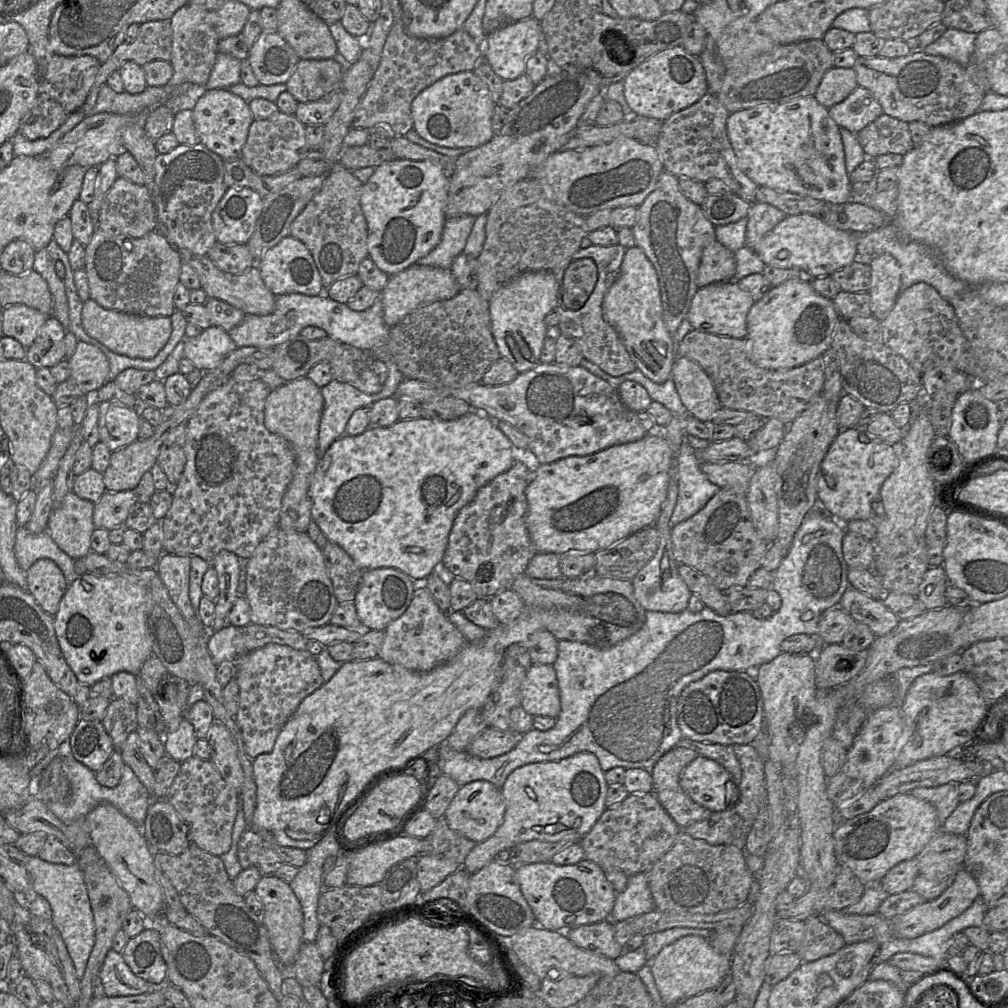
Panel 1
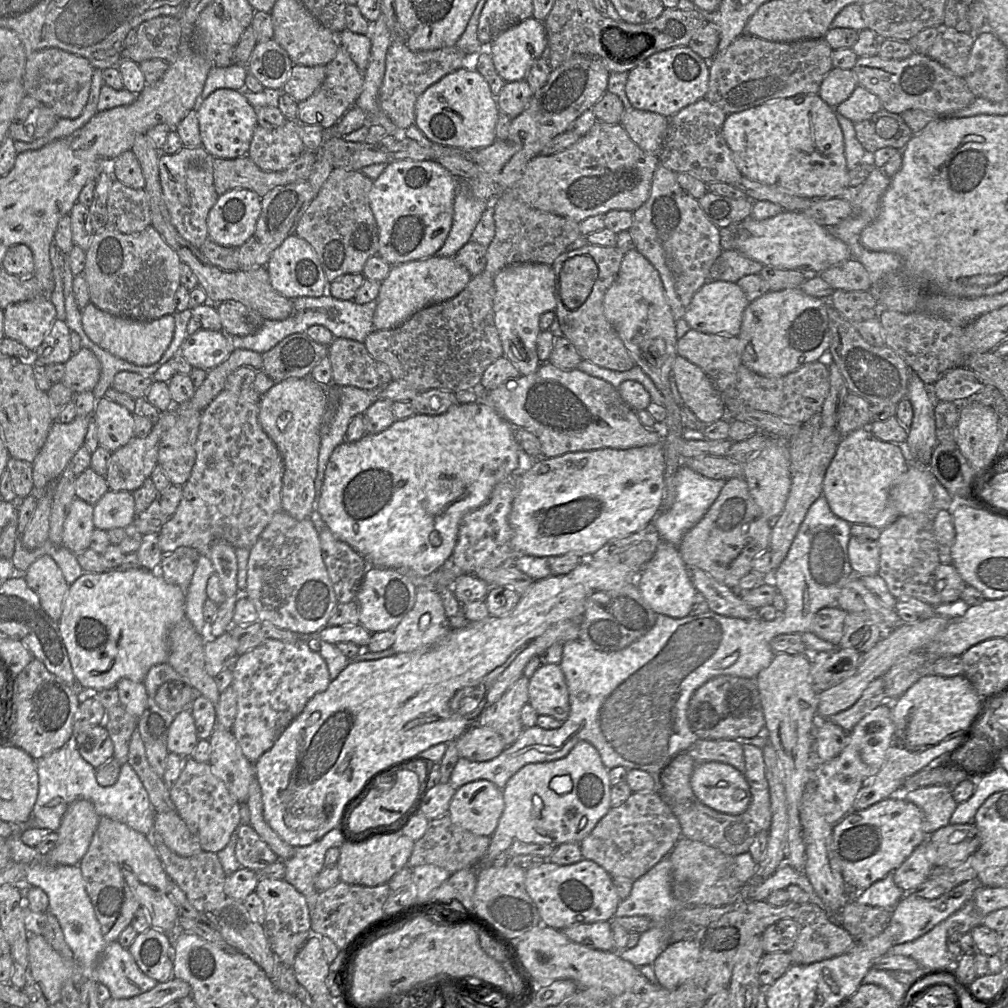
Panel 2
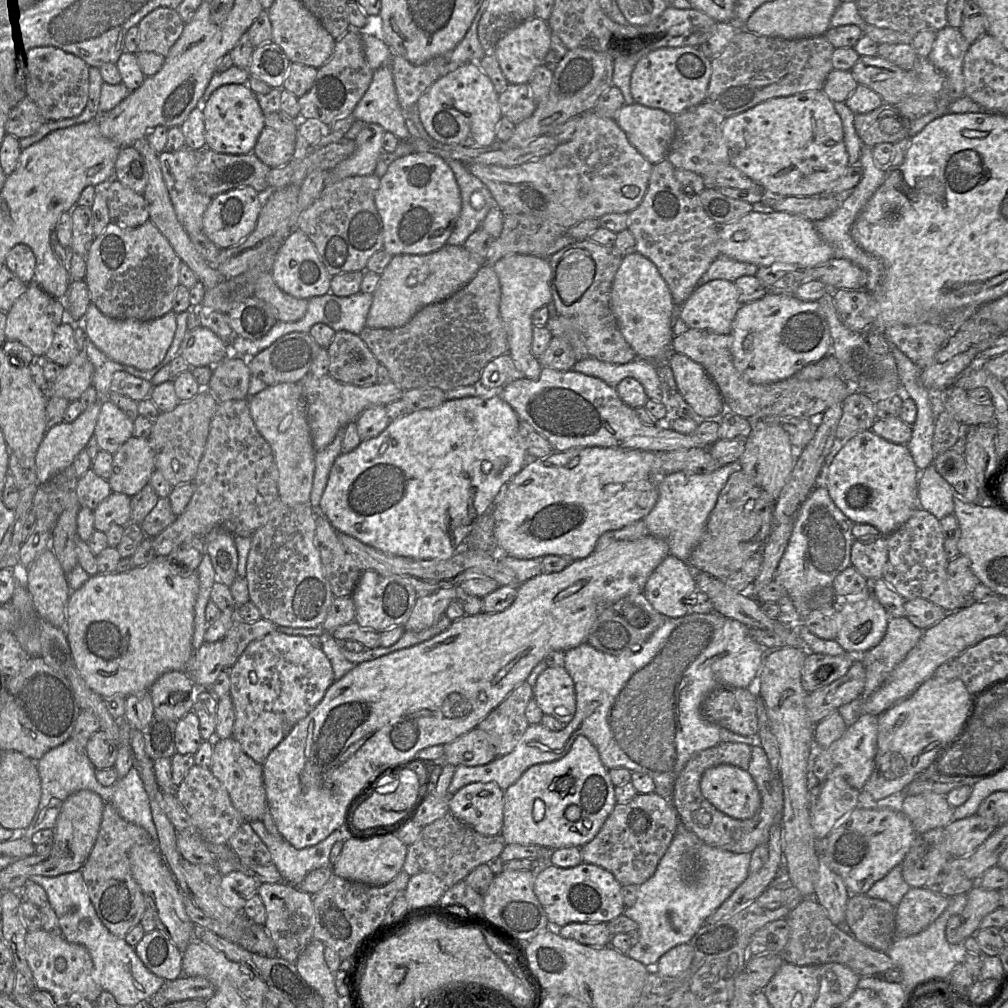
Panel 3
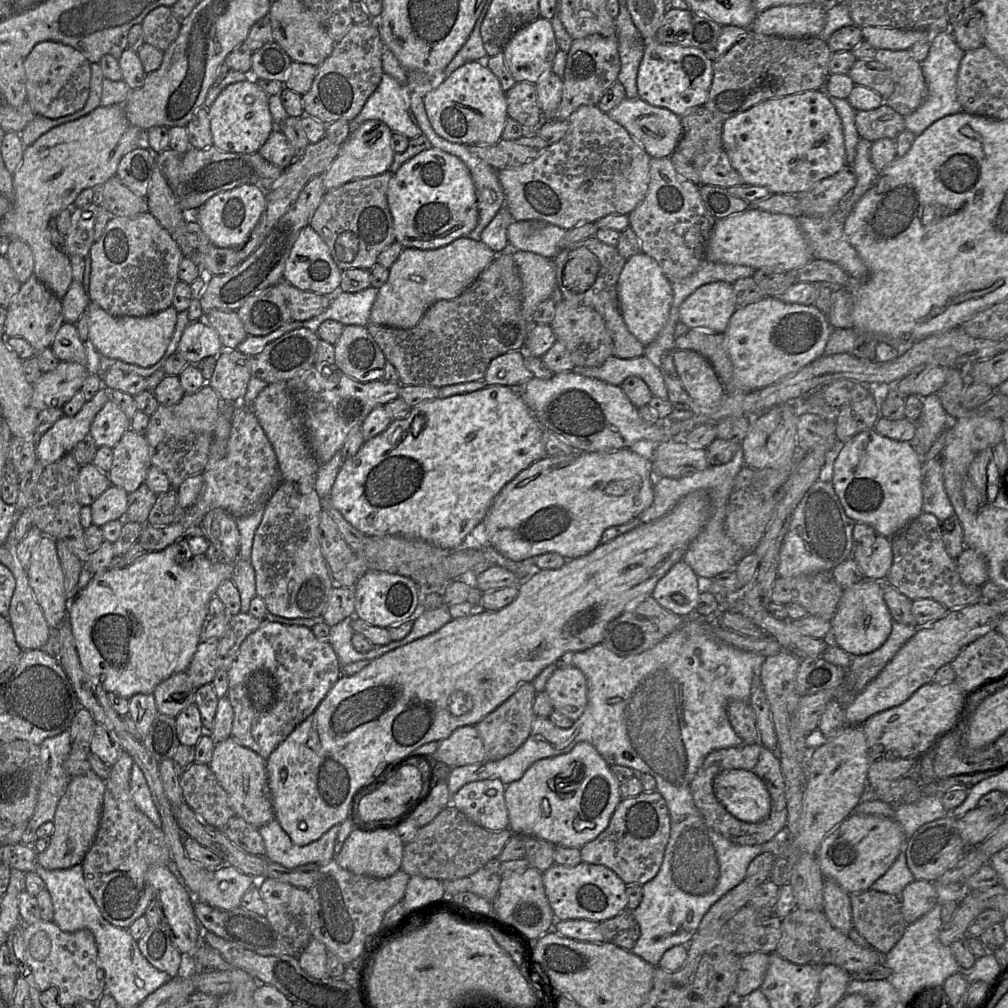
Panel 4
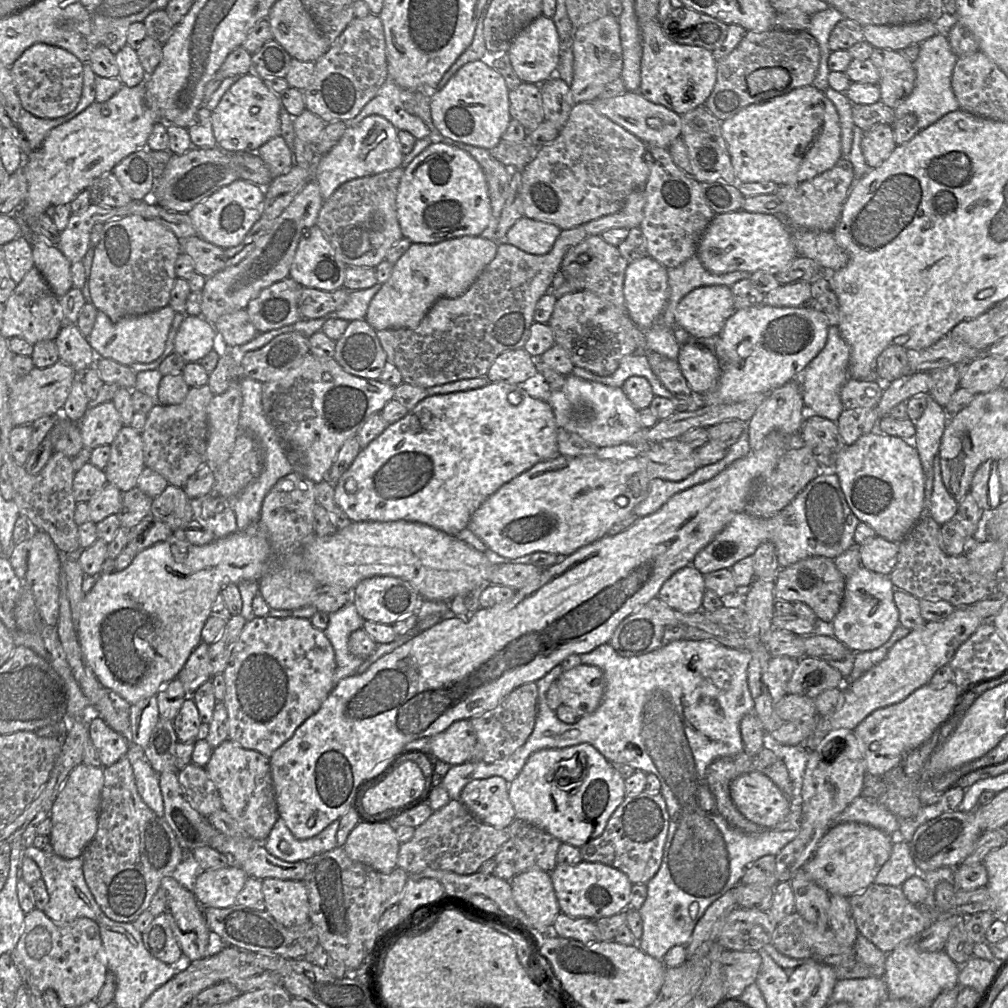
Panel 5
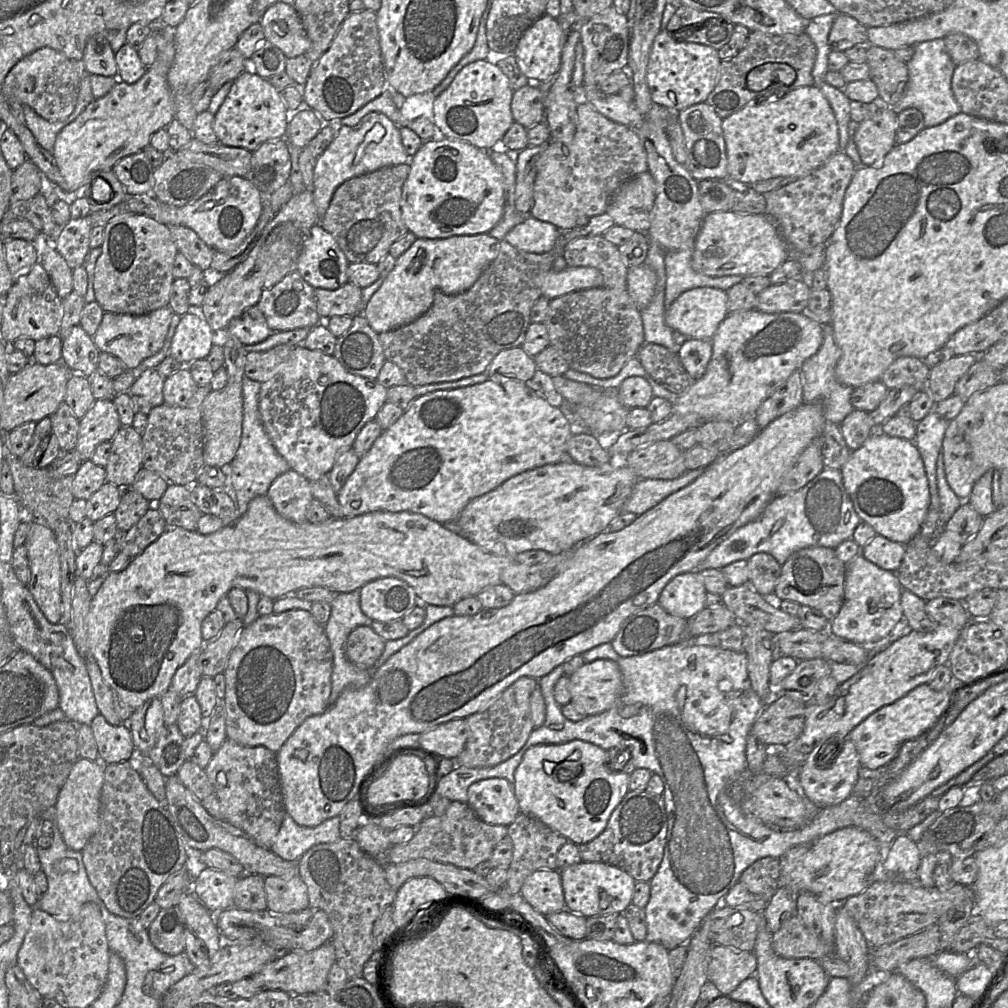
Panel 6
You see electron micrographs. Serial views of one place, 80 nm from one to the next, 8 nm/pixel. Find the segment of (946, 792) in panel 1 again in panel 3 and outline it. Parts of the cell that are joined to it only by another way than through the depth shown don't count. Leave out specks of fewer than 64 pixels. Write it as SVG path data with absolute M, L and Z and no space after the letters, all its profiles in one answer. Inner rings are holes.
M928 792L903 795L900 811L911 821L916 834L935 828L945 828L953 820L954 808L946 795Z

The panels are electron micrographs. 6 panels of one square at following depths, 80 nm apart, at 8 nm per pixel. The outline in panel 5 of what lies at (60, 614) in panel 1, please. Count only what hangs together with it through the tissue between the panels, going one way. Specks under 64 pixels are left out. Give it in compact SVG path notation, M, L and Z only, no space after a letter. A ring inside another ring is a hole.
M259 524L202 546L188 542L184 531L174 531L165 541L138 553L124 570L98 575L94 587L79 604L77 623L82 652L98 681L131 705L156 695L177 678L191 653L202 642L202 629L222 589L246 580L258 582L267 571L271 554L269 540Z

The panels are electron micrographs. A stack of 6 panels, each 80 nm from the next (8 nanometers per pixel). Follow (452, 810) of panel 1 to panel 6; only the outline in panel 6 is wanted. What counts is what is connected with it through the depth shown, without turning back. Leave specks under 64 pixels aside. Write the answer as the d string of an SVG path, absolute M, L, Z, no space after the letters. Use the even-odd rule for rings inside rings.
M493 777L472 783L467 790L468 804L484 822L509 826L520 813L513 784Z

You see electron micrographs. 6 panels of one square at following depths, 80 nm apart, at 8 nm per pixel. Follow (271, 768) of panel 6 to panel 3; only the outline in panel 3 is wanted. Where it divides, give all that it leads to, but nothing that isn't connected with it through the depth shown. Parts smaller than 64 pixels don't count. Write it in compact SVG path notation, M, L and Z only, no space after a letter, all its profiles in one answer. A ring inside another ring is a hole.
M234 737L214 739L210 769L227 790L233 806L246 821L262 821L267 812L262 764L255 762L241 749Z

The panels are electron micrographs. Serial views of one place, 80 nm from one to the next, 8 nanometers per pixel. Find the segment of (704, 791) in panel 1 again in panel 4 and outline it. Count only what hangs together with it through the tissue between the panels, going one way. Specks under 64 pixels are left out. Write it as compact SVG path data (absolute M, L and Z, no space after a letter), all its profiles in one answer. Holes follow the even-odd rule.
M723 771L715 777L713 791L724 808L738 820L758 823L769 816L770 794L765 783L753 771Z

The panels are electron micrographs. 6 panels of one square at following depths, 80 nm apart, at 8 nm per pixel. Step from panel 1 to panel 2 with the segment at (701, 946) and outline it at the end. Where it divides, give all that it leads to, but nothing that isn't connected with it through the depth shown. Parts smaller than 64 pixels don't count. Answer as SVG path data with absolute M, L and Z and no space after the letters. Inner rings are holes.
M693 939L670 944L653 962L658 984L668 990L676 989L697 970L700 949Z

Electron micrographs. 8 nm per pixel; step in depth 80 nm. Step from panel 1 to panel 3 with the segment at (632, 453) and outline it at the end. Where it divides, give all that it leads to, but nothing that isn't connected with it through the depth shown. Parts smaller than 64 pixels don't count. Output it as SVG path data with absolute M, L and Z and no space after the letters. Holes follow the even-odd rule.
M584 447L554 452L527 462L506 484L491 509L498 553L520 559L541 559L546 555L559 555L571 560L588 557L597 549L597 542L604 532L643 520L653 509L658 499L658 480L663 475L661 453L630 448Z

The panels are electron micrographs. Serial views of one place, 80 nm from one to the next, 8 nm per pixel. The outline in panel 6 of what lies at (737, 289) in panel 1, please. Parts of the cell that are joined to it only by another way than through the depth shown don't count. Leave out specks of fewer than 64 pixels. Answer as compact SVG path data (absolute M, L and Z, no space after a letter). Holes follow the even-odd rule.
M697 287L682 293L665 310L665 323L688 338L710 340L728 315L727 292Z

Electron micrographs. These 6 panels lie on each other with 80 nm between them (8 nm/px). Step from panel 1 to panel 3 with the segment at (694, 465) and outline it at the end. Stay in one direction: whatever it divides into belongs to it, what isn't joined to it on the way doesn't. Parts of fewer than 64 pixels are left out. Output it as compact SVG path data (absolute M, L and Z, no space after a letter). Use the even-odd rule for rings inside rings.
M739 462L729 463L707 474L674 472L663 474L658 480L658 499L653 509L644 517L651 535L663 539L669 546L670 554L688 563L692 551L700 542L708 517L714 508L720 491L726 485L729 476L739 470Z

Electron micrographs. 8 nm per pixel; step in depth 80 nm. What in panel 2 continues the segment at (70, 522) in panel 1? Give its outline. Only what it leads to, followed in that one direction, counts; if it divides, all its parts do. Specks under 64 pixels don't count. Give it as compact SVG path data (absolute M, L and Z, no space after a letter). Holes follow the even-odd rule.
M76 497L66 517L62 545L74 554L81 553L90 546L95 529L93 522L94 505Z

